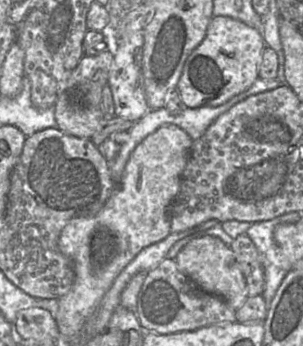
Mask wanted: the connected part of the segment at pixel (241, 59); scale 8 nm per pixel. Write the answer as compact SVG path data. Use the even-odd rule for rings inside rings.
M213 16L204 40L185 62L177 92L189 108L220 106L247 90L259 77L266 43L259 30L228 17Z

